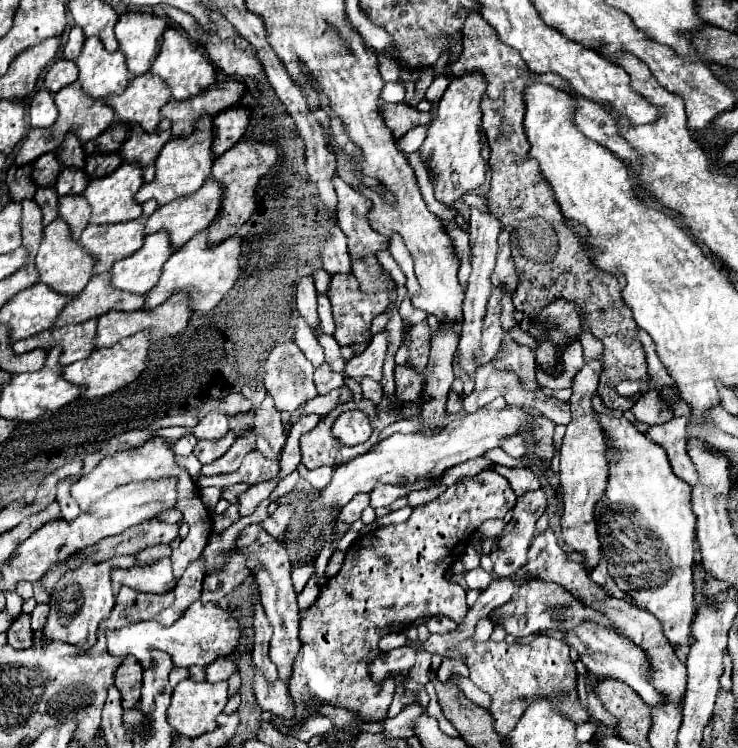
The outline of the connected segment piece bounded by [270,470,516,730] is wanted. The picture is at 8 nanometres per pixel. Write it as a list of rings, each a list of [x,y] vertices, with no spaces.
[[[484,470],[476,476],[466,476],[458,480],[456,484],[446,488],[446,492],[438,498],[422,506],[416,506],[408,522],[382,526],[360,536],[358,540],[364,540],[364,546],[352,544],[346,550],[346,560],[340,572],[320,588],[320,594],[316,602],[310,606],[310,610],[300,612],[302,648],[294,660],[292,676],[288,680],[288,692],[294,700],[294,716],[272,716],[272,726],[278,730],[300,728],[304,720],[316,716],[316,710],[310,706],[310,700],[318,700],[320,704],[328,704],[334,708],[348,708],[350,712],[360,714],[364,722],[380,722],[382,718],[386,718],[388,706],[394,696],[394,682],[382,682],[382,686],[374,686],[374,682],[370,682],[368,670],[374,658],[382,658],[382,654],[386,654],[378,648],[380,638],[392,632],[400,632],[402,628],[414,624],[422,616],[444,614],[454,622],[462,622],[468,612],[466,592],[462,586],[452,584],[444,578],[446,570],[462,556],[462,550],[466,550],[470,536],[478,530],[478,526],[484,520],[504,518],[514,504],[516,494],[512,492],[508,480],[500,476],[496,470]]]

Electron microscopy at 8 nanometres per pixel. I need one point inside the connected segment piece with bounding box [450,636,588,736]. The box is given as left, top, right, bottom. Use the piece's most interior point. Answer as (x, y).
(513, 675)

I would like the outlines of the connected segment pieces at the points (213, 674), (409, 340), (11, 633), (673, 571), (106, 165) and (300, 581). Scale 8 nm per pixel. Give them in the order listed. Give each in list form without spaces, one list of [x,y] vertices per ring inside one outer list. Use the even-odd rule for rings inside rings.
[[[216,658],[214,662],[210,662],[210,666],[204,666],[204,674],[208,682],[220,682],[220,680],[228,680],[228,676],[236,670],[236,664],[228,658]]]
[[[426,322],[414,324],[406,332],[406,340],[396,352],[396,364],[410,364],[418,372],[422,372],[428,364],[430,350],[430,328]]]
[[[22,612],[6,634],[8,634],[8,644],[12,648],[28,648],[34,642],[34,632],[30,628],[30,614]]]
[[[600,416],[600,426],[610,432],[612,448],[618,454],[618,462],[610,464],[610,478],[606,486],[606,494],[596,504],[596,524],[600,534],[600,544],[604,556],[608,560],[608,572],[618,582],[620,588],[632,600],[650,610],[664,628],[668,642],[674,648],[692,646],[692,620],[694,620],[694,596],[692,596],[692,566],[694,566],[694,550],[696,550],[696,516],[690,510],[690,484],[682,482],[670,468],[666,452],[648,440],[642,432],[634,428],[626,418]]]
[[[90,154],[86,158],[84,172],[90,180],[94,180],[94,178],[102,178],[102,176],[112,174],[120,164],[122,164],[120,154]]]
[[[312,564],[294,566],[290,574],[292,574],[292,584],[294,584],[294,590],[296,590],[296,592],[300,592],[300,590],[306,586],[308,578],[314,574],[314,566],[312,566]]]

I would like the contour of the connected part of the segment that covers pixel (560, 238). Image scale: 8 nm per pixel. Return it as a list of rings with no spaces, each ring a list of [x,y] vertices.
[[[470,12],[462,26],[462,52],[458,60],[448,64],[452,76],[462,76],[474,70],[484,72],[488,90],[482,98],[482,128],[486,130],[490,146],[490,208],[500,218],[502,224],[510,228],[512,236],[512,258],[520,284],[514,290],[514,306],[520,312],[526,312],[534,318],[546,304],[556,298],[566,298],[576,302],[580,314],[588,314],[592,334],[604,344],[604,370],[602,382],[598,386],[598,396],[608,408],[630,410],[634,400],[622,398],[616,394],[614,386],[620,380],[646,380],[648,368],[642,344],[636,340],[636,324],[630,314],[630,308],[622,300],[622,278],[616,278],[608,272],[598,270],[588,258],[588,248],[582,244],[582,226],[568,224],[550,194],[544,178],[540,176],[538,162],[526,158],[530,150],[522,118],[524,102],[522,90],[530,82],[530,70],[522,62],[518,50],[500,42],[494,28],[478,14]]]

